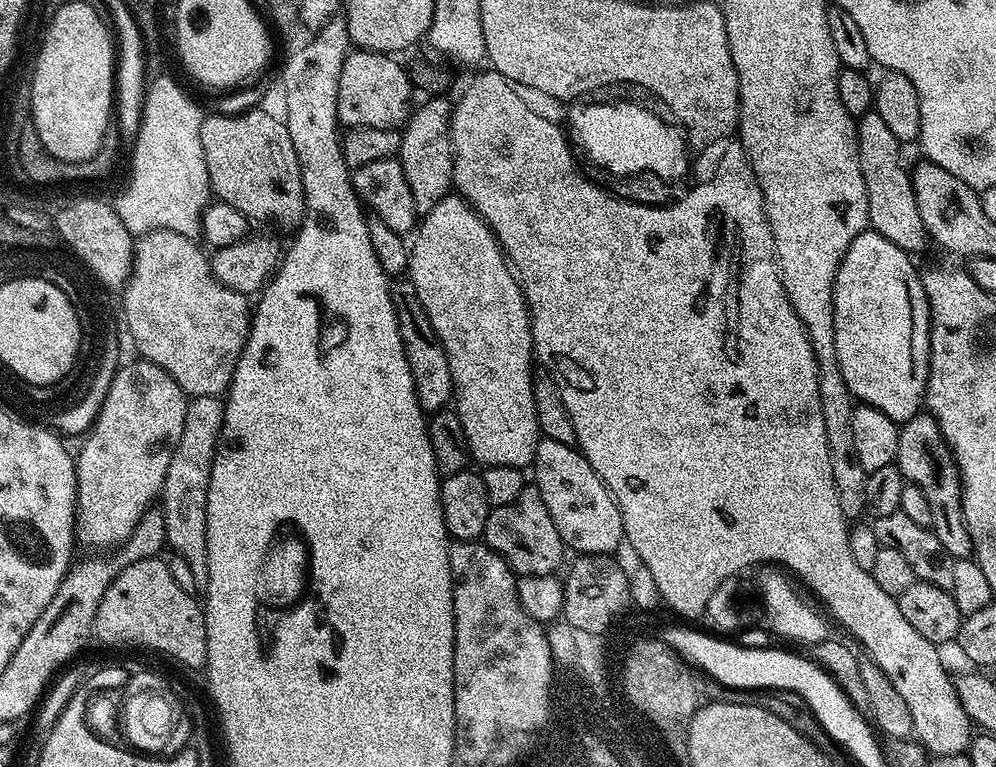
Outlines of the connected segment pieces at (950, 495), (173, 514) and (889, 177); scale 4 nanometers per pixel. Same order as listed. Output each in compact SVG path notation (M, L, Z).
M917 414L903 421L894 463L907 483L916 484L918 490L926 494L926 502L930 502L932 511L932 528L938 542L942 542L942 546L948 551L949 557L971 557L973 555L972 539L964 524L964 511L960 505L962 485L953 461L942 451L940 425L931 414Z
M193 396L188 401L186 418L180 440L172 452L162 489L162 513L165 520L166 544L175 555L181 556L194 574L197 589L208 586L208 551L206 550L206 502L210 474L224 425L225 401L220 396Z
M875 110L859 117L856 126L856 141L862 166L862 178L866 182L866 198L868 199L868 222L871 231L882 238L894 242L909 254L917 254L930 244L930 237L922 222L922 214L918 214L918 202L912 189L912 177L909 169L904 169L900 161L902 142L890 134L886 122L878 118Z

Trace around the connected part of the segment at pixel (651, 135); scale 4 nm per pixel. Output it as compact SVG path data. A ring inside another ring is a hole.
M597 102L597 104L580 104L577 103L575 106L572 107L576 107L577 108L572 108L569 110L568 112L568 120L570 123L572 123L572 132L571 135L574 137L575 140L575 136L576 135L576 140L578 143L581 144L582 147L584 147L584 152L586 155L589 156L590 159L593 160L594 163L597 164L597 169L603 170L603 168L620 168L620 172L624 172L624 168L656 168L656 171L662 171L664 172L664 168L672 168L672 160L676 160L676 152L680 152L680 144L681 142L683 142L683 140L676 140L676 132L668 132L668 128L664 128L664 118L661 118L659 115L657 116L648 116L644 114L644 106L641 106L639 103L633 102L631 106L629 106L629 108L608 108L603 102Z

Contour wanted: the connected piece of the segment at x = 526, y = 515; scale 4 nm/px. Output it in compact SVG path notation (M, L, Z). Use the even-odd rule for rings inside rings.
M525 486L514 502L506 502L506 506L489 511L482 540L521 577L544 576L544 562L565 559L566 545L561 542L554 518L550 518L550 510L546 510L546 502L542 502L542 494L535 486Z

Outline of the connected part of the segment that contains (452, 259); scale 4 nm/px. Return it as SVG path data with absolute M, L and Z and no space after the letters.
M459 194L444 196L434 210L423 213L415 236L416 241L410 244L407 275L424 307L431 331L449 360L454 411L462 422L462 430L466 430L471 459L489 468L514 466L527 469L527 464L529 467L535 461L541 435L532 393L532 322L519 279L492 229Z

